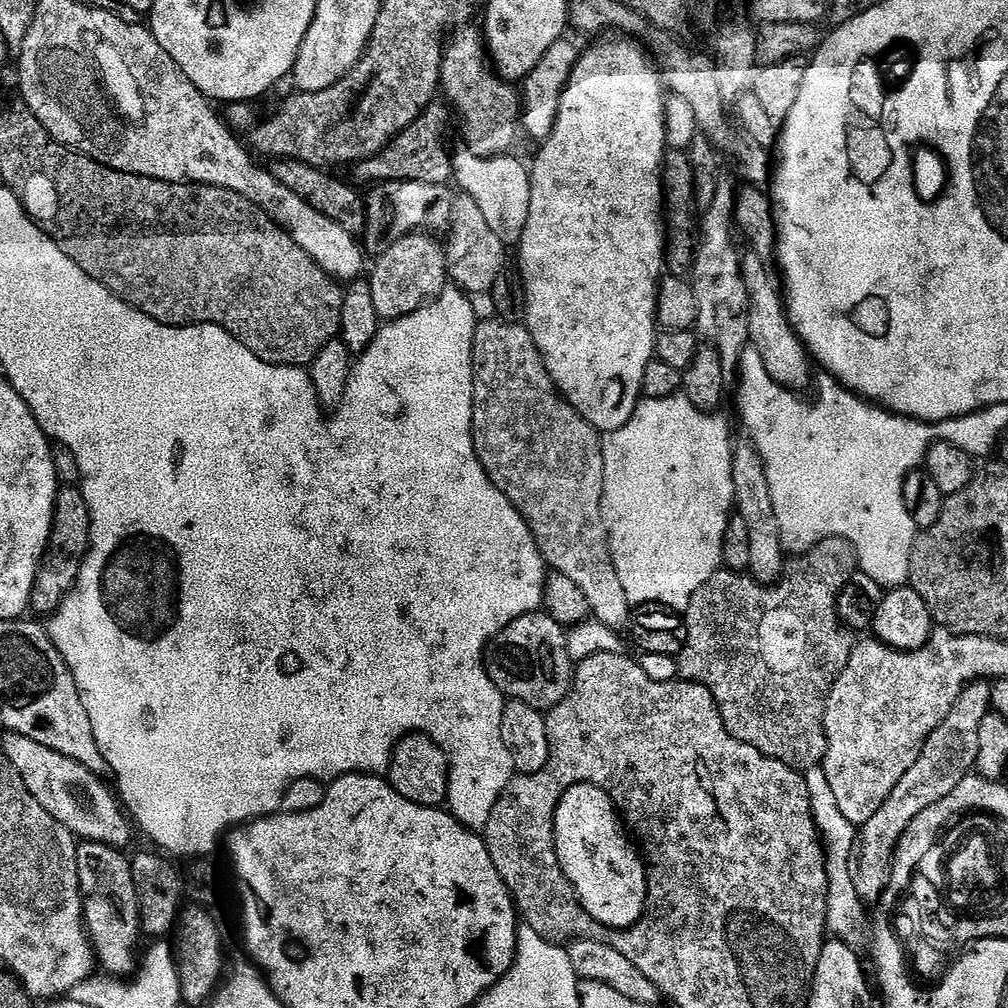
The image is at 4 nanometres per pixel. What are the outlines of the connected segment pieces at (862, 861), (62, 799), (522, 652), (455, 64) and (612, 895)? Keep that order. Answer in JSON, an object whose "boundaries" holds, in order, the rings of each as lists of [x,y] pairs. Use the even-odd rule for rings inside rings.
{"boundaries":[[[[985,679],[972,681],[964,688],[950,715],[927,738],[918,758],[890,797],[878,808],[878,813],[859,827],[854,841],[850,878],[863,903],[877,903],[894,880],[895,855],[901,838],[907,835],[910,822],[929,806],[934,806],[951,793],[974,769],[978,758],[979,727],[992,710],[992,685]]],[[[4,732],[2,738],[8,766],[24,783],[23,791],[33,795],[42,810],[49,812],[56,823],[67,828],[73,837],[80,836],[81,841],[126,849],[124,847],[132,840],[133,825],[113,789],[109,785],[108,789],[92,773],[95,771],[89,765],[74,762],[74,758],[66,758],[66,754],[58,754],[58,750],[50,750],[50,746],[42,746],[42,742],[34,742],[34,738],[26,738],[17,732]]],[[[543,611],[510,622],[487,647],[484,667],[509,701],[520,701],[539,710],[561,704],[572,689],[574,663],[567,650],[565,629]]],[[[457,27],[447,41],[440,67],[442,92],[455,115],[460,115],[466,148],[476,156],[502,156],[513,151],[516,127],[522,124],[522,96],[494,71],[481,29],[472,27]]],[[[576,782],[576,785],[569,785],[565,789],[556,807],[554,844],[564,875],[579,898],[579,903],[595,921],[616,930],[631,928],[638,923],[648,900],[647,867],[623,824],[619,809],[604,790],[583,782]]]]}

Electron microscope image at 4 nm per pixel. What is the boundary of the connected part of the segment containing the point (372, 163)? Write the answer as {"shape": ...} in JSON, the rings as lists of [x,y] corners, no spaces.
{"shape":[[[440,100],[433,101],[414,123],[392,139],[384,151],[355,165],[357,178],[369,180],[372,186],[383,184],[385,180],[448,184],[453,179],[452,154],[446,148],[450,118],[452,112],[449,105]]]}

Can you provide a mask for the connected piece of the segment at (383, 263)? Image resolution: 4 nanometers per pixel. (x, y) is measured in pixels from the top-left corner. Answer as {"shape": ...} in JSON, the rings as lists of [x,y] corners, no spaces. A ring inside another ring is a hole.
{"shape":[[[420,232],[409,233],[377,257],[370,283],[379,319],[391,322],[409,316],[444,292],[449,279],[446,251],[441,243],[438,245],[433,240]]]}

